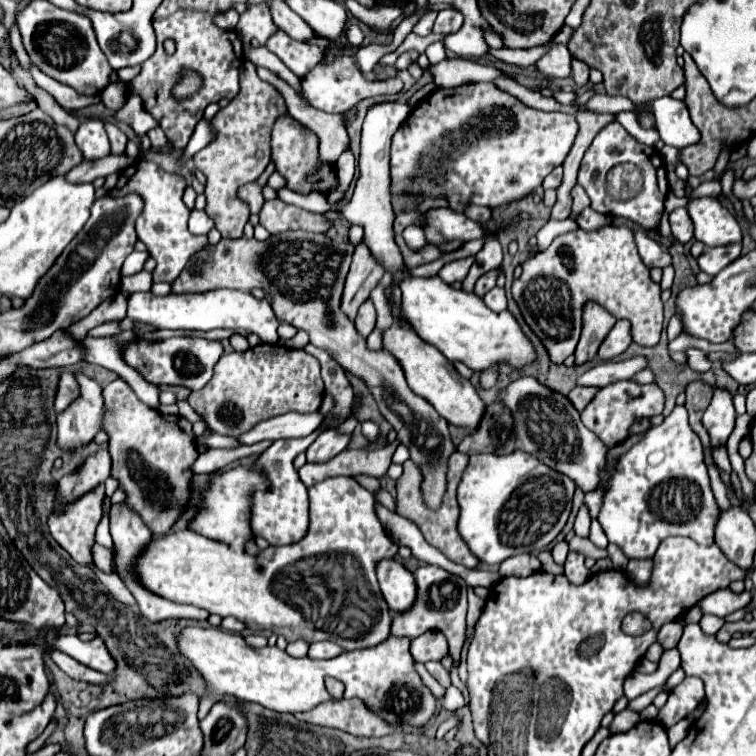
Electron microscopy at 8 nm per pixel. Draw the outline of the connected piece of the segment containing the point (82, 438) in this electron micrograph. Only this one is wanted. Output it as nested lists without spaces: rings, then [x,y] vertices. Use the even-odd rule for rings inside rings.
[[[74,374],[80,394],[78,398],[58,414],[58,446],[62,450],[74,450],[88,444],[102,424],[102,388],[92,378]]]

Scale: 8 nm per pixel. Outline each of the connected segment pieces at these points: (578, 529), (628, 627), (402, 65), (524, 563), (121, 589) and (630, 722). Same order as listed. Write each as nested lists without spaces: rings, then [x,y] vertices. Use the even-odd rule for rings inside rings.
[[[582,506],[576,516],[576,522],[574,522],[574,532],[576,532],[576,536],[588,538],[588,530],[590,530],[590,516],[588,516],[588,510]]]
[[[640,612],[626,615],[622,621],[622,630],[629,635],[637,636],[651,629],[651,622]]]
[[[410,50],[402,53],[397,59],[395,66],[398,70],[407,69],[413,62],[416,62],[420,53],[416,50]]]
[[[524,554],[508,558],[504,564],[500,564],[500,576],[530,576],[540,570],[540,560],[536,554]]]
[[[92,564],[90,570],[98,576],[98,580],[102,580],[102,582],[106,584],[108,592],[114,594],[114,598],[118,598],[118,600],[124,602],[124,604],[134,604],[134,602],[136,602],[134,596],[132,596],[132,592],[128,590],[128,586],[122,582],[120,576],[116,576],[116,574],[106,574],[106,572],[102,572],[96,564]]]
[[[622,710],[620,714],[614,716],[614,720],[610,722],[610,734],[622,734],[630,728],[634,728],[636,724],[640,722],[640,716],[638,712],[632,712],[632,710]]]

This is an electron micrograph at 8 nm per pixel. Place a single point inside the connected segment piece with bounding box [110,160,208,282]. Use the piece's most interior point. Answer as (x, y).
(163, 225)

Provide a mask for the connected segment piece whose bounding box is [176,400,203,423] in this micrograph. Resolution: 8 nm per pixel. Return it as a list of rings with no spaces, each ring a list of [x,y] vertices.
[[[178,400],[176,405],[179,408],[179,415],[189,422],[195,423],[197,421],[203,421],[203,418],[195,412],[195,410],[188,404],[187,401]]]

